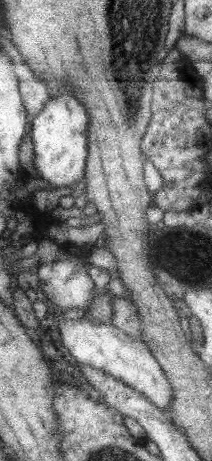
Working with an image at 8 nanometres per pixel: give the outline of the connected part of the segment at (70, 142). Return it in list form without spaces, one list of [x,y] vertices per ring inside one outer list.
[[[67,90],[49,97],[43,110],[30,120],[28,132],[34,149],[32,163],[42,181],[47,181],[56,188],[72,188],[82,179],[87,158],[87,121],[85,109]]]

